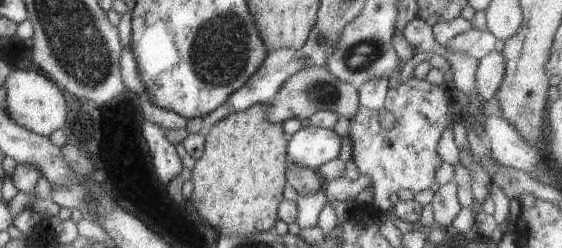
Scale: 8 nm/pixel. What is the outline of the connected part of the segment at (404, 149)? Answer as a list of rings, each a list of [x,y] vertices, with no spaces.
[[[414,76],[406,83],[400,81],[400,85],[390,87],[384,108],[394,116],[392,129],[382,127],[378,110],[359,105],[358,112],[350,119],[349,135],[354,147],[351,159],[361,174],[371,178],[372,203],[378,209],[386,208],[391,194],[398,194],[402,189],[417,194],[435,182],[435,172],[442,164],[437,146],[452,111],[451,90],[449,86],[432,85]]]

